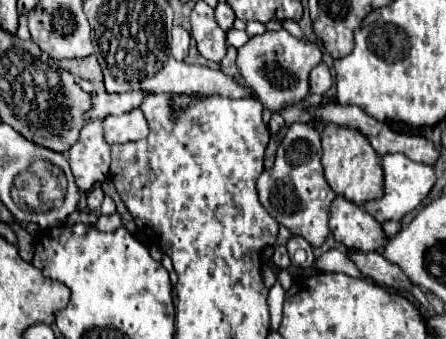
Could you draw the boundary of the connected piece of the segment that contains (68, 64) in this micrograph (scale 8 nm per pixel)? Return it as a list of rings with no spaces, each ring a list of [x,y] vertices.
[[[91,54],[91,56],[85,56],[85,58],[73,58],[73,60],[61,60],[59,66],[63,70],[69,70],[75,78],[83,78],[83,80],[89,80],[89,82],[103,82],[103,76],[101,76],[101,68],[97,64],[97,58]]]

